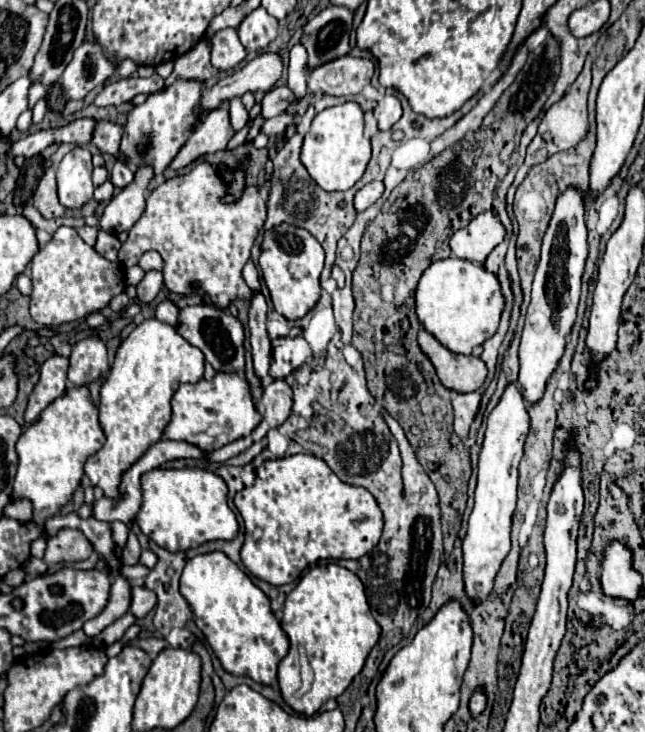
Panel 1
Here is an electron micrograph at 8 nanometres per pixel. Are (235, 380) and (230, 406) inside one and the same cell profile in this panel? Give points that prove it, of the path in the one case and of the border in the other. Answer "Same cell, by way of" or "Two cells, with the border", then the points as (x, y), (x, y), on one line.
Same cell, by way of (235, 393)

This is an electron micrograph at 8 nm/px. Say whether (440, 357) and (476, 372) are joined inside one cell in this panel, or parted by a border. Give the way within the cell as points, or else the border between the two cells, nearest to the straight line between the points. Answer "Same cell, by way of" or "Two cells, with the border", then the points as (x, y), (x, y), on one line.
Same cell, by way of (458, 376)

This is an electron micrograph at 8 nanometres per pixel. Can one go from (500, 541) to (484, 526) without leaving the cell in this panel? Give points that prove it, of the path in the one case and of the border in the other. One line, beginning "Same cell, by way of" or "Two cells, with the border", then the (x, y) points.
Same cell, by way of (492, 534)

